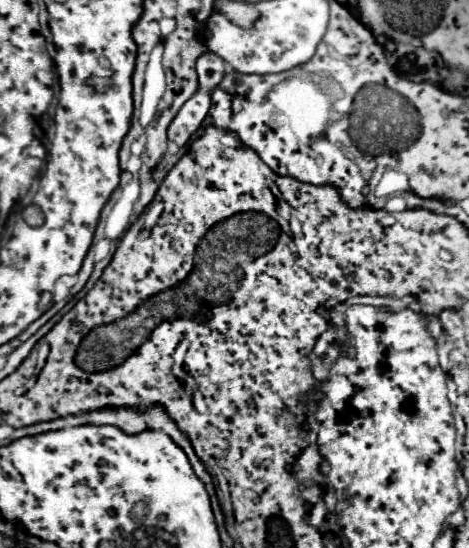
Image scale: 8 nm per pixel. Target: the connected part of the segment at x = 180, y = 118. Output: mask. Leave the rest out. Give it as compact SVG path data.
M179 111L167 129L169 141L177 143L179 147L185 147L191 135L201 127L201 123L203 123L203 115L183 115L183 111Z

